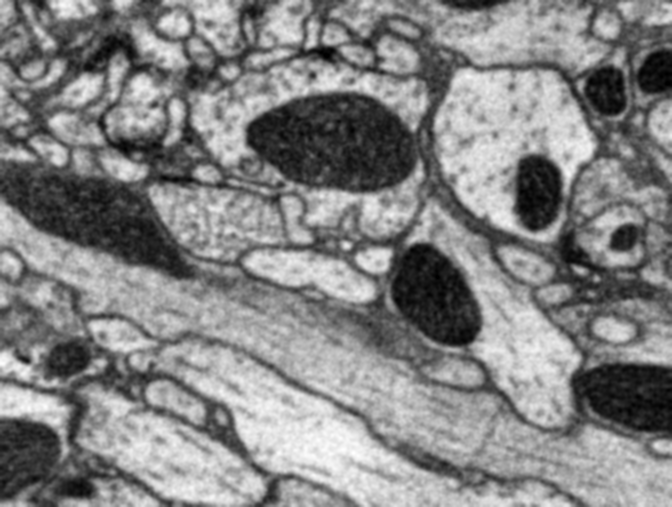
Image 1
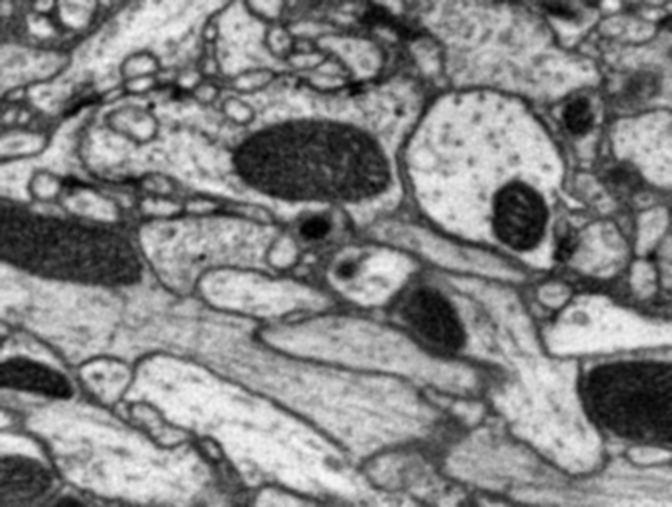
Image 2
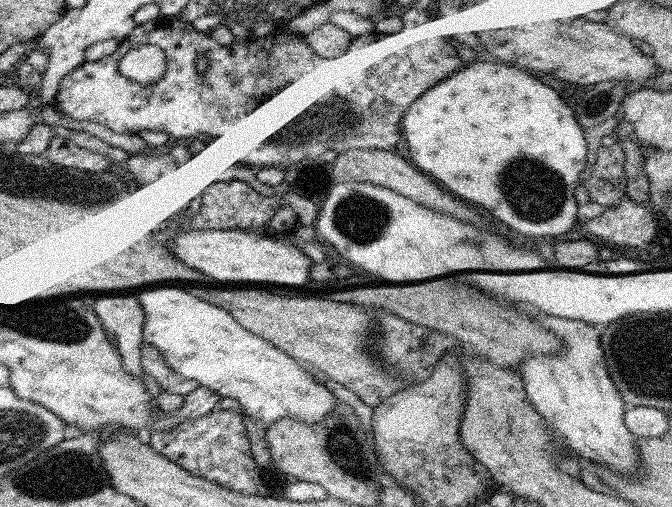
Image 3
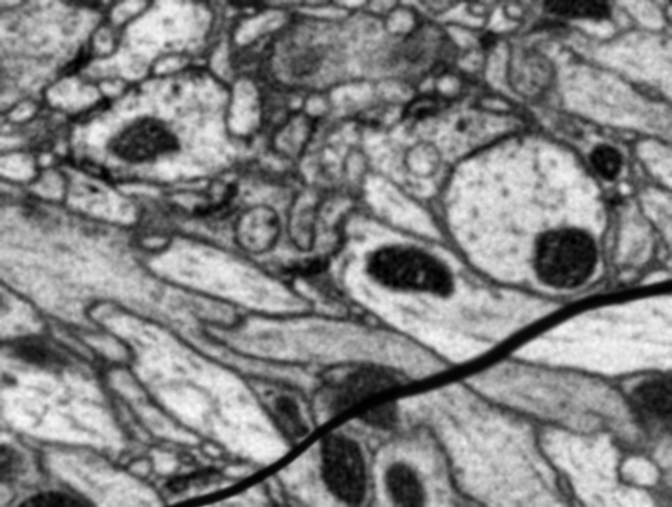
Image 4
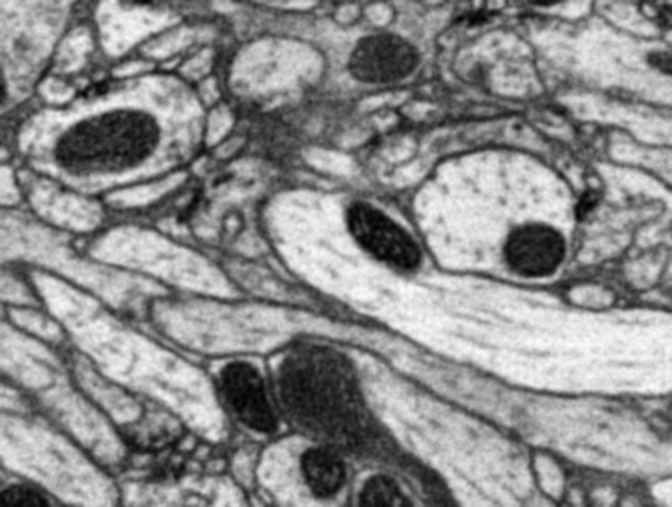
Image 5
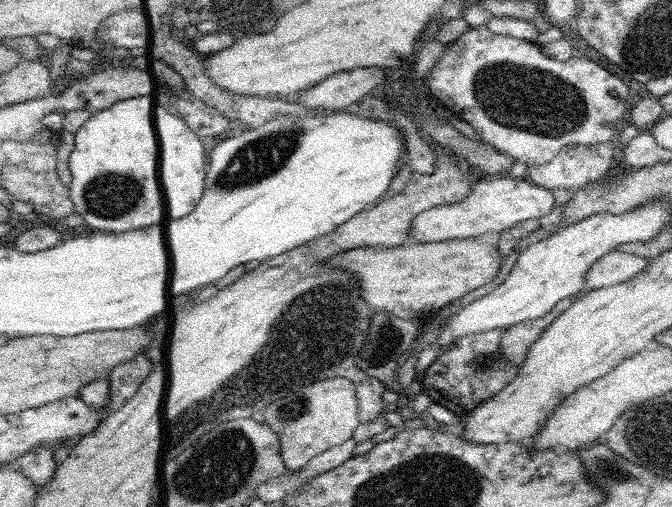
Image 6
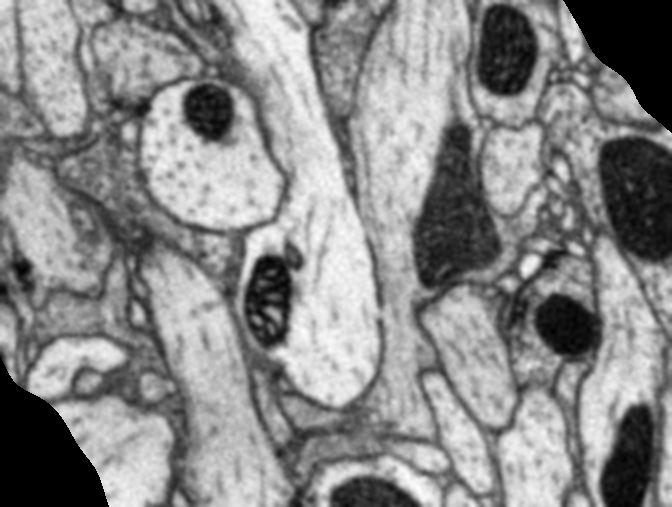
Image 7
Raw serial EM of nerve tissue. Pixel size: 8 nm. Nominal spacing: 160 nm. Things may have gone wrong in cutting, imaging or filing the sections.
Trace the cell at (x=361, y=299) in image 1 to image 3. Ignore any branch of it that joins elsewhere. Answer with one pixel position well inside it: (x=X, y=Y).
(x=232, y=255)

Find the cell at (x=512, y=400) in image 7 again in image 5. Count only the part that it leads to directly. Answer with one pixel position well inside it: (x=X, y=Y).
(x=599, y=434)

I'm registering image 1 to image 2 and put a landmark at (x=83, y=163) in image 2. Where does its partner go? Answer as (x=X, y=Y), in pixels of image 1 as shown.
(x=103, y=129)

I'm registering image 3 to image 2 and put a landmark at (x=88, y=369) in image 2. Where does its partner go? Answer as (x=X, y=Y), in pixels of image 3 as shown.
(x=107, y=307)

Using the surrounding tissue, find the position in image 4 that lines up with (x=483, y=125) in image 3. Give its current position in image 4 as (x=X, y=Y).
(x=518, y=182)

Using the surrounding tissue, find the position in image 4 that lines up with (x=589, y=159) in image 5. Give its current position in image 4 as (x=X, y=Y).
(x=615, y=167)

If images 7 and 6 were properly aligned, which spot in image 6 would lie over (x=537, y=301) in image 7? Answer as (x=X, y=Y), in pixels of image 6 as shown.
(x=445, y=354)

